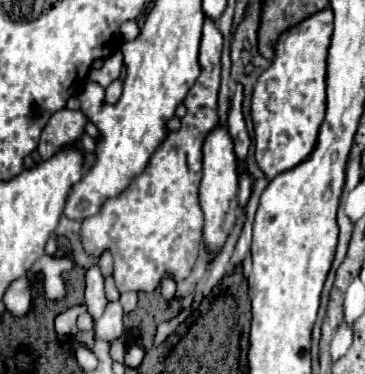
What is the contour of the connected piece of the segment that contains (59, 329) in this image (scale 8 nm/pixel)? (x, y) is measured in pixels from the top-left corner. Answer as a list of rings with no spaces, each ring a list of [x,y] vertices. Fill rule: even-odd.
[[[74,306],[74,308],[68,308],[64,310],[62,314],[58,314],[54,318],[54,328],[56,328],[56,334],[58,336],[74,336],[78,330],[76,330],[76,318],[78,314],[82,312],[82,306]]]

